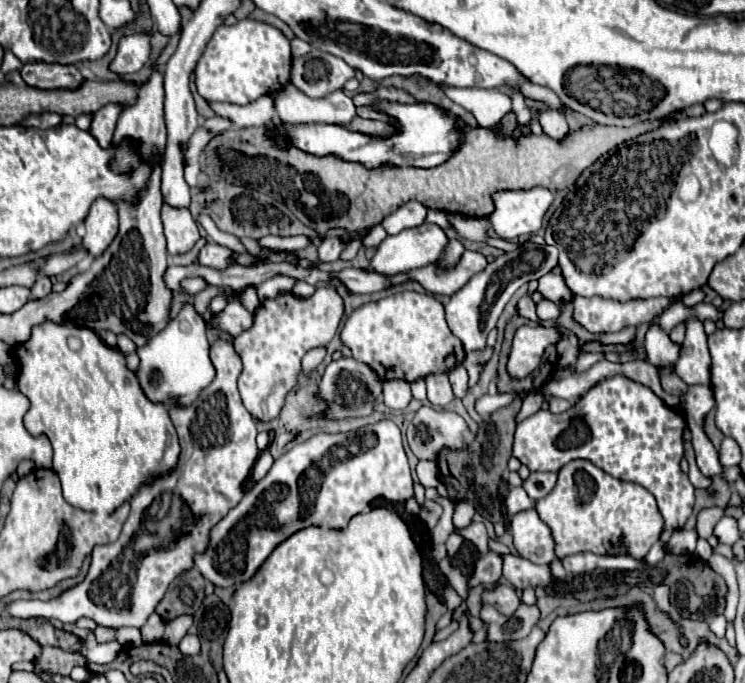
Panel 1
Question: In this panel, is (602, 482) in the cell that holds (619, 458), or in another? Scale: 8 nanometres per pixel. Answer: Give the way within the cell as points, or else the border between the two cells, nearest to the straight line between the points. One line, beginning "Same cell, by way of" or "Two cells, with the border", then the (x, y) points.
Two cells, with the border (558, 472), (569, 461), (573, 461), (573, 459), (588, 459), (617, 479), (642, 485), (655, 496), (657, 505), (665, 520), (664, 531), (661, 537)

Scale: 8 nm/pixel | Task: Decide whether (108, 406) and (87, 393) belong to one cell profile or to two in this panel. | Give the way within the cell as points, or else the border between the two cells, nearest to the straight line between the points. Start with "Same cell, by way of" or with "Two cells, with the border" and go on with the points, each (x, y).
Same cell, by way of (96, 404)

